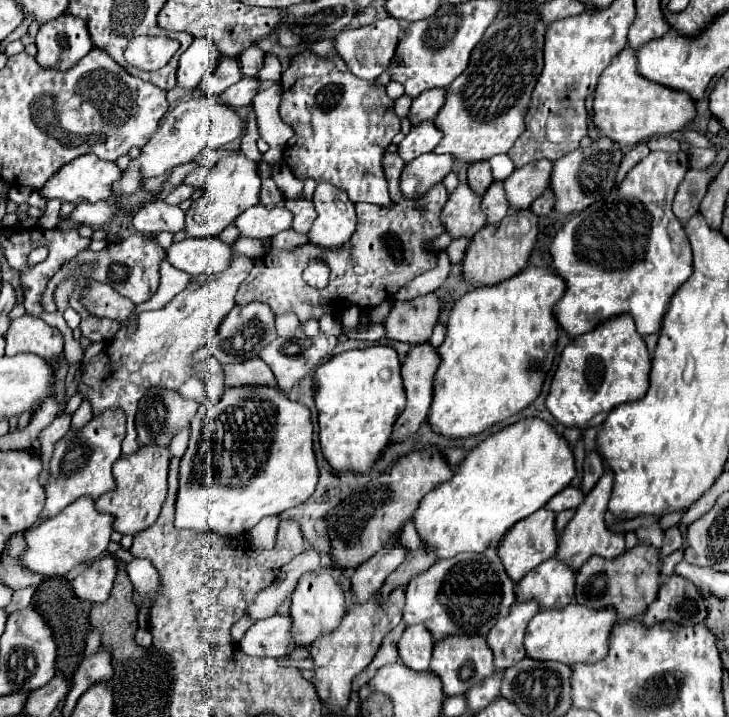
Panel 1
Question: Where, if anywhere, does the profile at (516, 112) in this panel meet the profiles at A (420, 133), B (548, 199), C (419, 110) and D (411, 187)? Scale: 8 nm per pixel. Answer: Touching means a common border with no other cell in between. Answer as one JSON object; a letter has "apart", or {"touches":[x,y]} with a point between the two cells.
{"A":{"touches":[442,134]},"B":"apart","C":{"touches":[443,105]},"D":{"touches":[446,153]}}

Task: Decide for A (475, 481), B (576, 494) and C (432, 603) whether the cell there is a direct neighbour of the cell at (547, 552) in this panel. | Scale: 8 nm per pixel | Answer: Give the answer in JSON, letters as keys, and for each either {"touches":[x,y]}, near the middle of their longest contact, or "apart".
{"A":{"touches":[519,521]},"B":{"touches":[551,509]},"C":{"touches":[504,566]}}

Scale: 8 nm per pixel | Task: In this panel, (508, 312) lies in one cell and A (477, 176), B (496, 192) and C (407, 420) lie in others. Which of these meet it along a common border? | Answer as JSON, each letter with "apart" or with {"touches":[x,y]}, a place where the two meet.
{"A":"apart","B":"apart","C":{"touches":[433,383]}}

